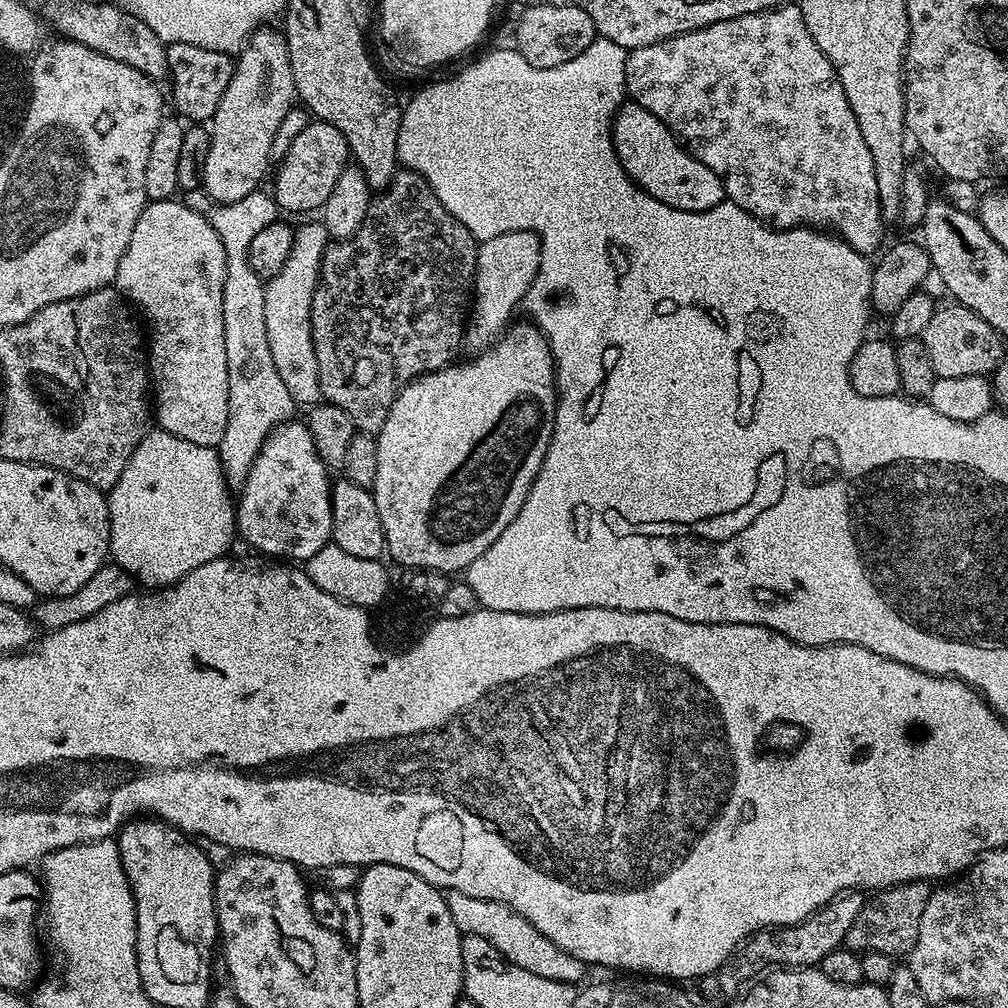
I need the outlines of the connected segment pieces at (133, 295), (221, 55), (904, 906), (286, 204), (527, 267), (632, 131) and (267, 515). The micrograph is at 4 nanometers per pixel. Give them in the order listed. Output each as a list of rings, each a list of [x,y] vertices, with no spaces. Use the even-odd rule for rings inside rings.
[[[176,198],[154,200],[144,205],[138,223],[134,225],[134,234],[130,234],[130,246],[126,246],[122,262],[118,262],[114,284],[142,316],[144,311],[143,319],[150,333],[150,388],[154,393],[155,423],[157,420],[163,431],[186,438],[186,442],[219,449],[222,434],[226,434],[229,413],[222,302],[226,250],[222,250],[222,238],[218,238],[214,226],[210,226],[207,215],[178,201]]]
[[[190,42],[169,44],[167,50],[167,79],[172,80],[171,107],[173,104],[185,121],[211,121],[222,94],[226,94],[226,86],[230,86],[230,78],[236,69],[236,60],[222,50],[206,50],[206,46],[190,46]]]
[[[911,880],[877,891],[873,900],[865,899],[858,918],[854,918],[854,926],[850,926],[850,932],[846,934],[844,944],[852,952],[861,954],[877,952],[893,958],[907,957],[914,950],[914,942],[918,942],[922,910],[926,910],[931,893],[932,888],[923,880]]]
[[[313,119],[295,138],[285,157],[275,165],[276,181],[271,191],[274,193],[277,209],[288,212],[312,212],[323,209],[330,190],[338,182],[342,170],[349,167],[350,153],[346,138],[334,126],[324,120]]]
[[[500,230],[488,241],[479,245],[476,253],[476,279],[474,281],[474,299],[470,304],[470,331],[467,333],[467,343],[488,346],[493,343],[513,323],[512,311],[521,307],[528,294],[528,288],[540,269],[540,237],[532,230]]]
[[[625,102],[620,105],[612,120],[612,145],[636,187],[658,198],[658,202],[687,212],[705,212],[725,203],[722,178],[692,155],[663,122],[641,104]]]
[[[292,418],[287,423],[279,424],[269,433],[262,450],[258,450],[258,458],[254,458],[254,466],[250,466],[250,474],[244,479],[244,486],[239,489],[238,499],[234,504],[236,509],[236,531],[239,539],[241,541],[244,539],[252,547],[252,550],[257,553],[268,558],[279,558],[284,562],[307,562],[310,558],[314,558],[314,554],[318,554],[318,550],[326,547],[332,538],[332,484],[330,479],[328,480],[330,469],[328,465],[322,462],[318,450],[314,450],[314,438],[310,438],[307,423],[300,421],[299,424],[297,420]]]

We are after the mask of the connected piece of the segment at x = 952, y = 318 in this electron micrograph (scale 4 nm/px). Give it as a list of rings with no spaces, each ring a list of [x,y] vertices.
[[[949,303],[949,308],[937,307],[934,318],[930,318],[930,326],[926,326],[922,337],[926,350],[930,354],[930,362],[934,366],[936,375],[939,378],[966,378],[967,376],[988,376],[995,373],[1000,365],[1000,360],[1006,355],[1006,348],[1002,341],[1001,333],[990,326],[977,314],[971,312],[969,308],[963,308],[961,304]]]

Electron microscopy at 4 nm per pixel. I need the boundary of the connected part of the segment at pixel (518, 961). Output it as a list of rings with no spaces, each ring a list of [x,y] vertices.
[[[449,891],[446,899],[450,918],[454,918],[454,926],[464,936],[486,938],[498,954],[505,956],[514,966],[522,966],[522,970],[530,970],[530,974],[539,974],[541,978],[551,978],[554,982],[566,982],[579,985],[586,972],[586,966],[574,954],[568,954],[550,940],[542,930],[531,924],[522,914],[518,914],[510,906],[502,902],[494,902],[486,898],[470,898],[470,894]]]

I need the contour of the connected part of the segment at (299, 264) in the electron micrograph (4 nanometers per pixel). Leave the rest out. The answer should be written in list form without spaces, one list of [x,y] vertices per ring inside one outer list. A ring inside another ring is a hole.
[[[319,219],[312,220],[309,224],[297,227],[292,233],[290,258],[286,258],[286,266],[274,274],[264,285],[265,308],[276,308],[276,324],[282,324],[282,330],[276,326],[276,334],[280,332],[282,338],[288,338],[278,348],[288,350],[288,354],[278,354],[277,368],[284,368],[282,380],[293,396],[295,403],[302,406],[312,406],[321,399],[320,379],[318,378],[318,358],[314,354],[314,338],[312,337],[312,299],[316,283],[320,281],[320,263],[327,250],[330,237],[326,226]]]

